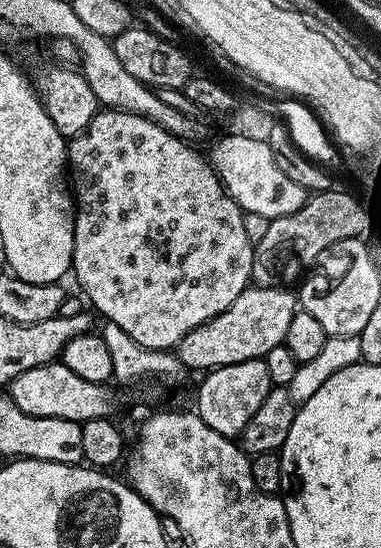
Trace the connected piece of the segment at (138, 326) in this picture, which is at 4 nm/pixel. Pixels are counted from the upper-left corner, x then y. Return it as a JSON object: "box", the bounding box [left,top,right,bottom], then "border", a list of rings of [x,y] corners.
{"box":[66,108,254,351],"border":[[[107,108],[97,109],[95,116],[90,120],[90,124],[81,132],[76,134],[74,137],[67,139],[66,142],[66,166],[70,171],[70,186],[74,191],[74,209],[76,212],[76,227],[74,228],[74,256],[72,257],[72,268],[71,273],[76,274],[76,282],[84,289],[86,297],[92,301],[91,309],[95,311],[97,315],[101,314],[102,319],[114,324],[118,324],[118,327],[122,328],[128,336],[132,337],[134,341],[144,349],[148,350],[164,350],[171,351],[177,344],[182,340],[182,336],[186,336],[186,332],[190,332],[194,328],[198,328],[198,324],[206,324],[206,320],[210,320],[214,316],[218,316],[218,312],[226,312],[226,308],[230,308],[230,304],[234,304],[234,300],[238,300],[238,296],[243,290],[248,289],[252,282],[252,256],[254,253],[254,243],[249,240],[246,236],[246,228],[244,227],[244,216],[245,213],[241,210],[239,204],[230,197],[224,186],[220,183],[220,178],[216,174],[215,170],[212,169],[212,163],[207,157],[204,158],[199,154],[198,151],[192,147],[183,138],[176,138],[173,134],[168,132],[166,128],[162,128],[158,124],[151,122],[149,118],[143,118],[137,114],[131,114],[130,112],[122,112],[121,110],[109,110]]]}

